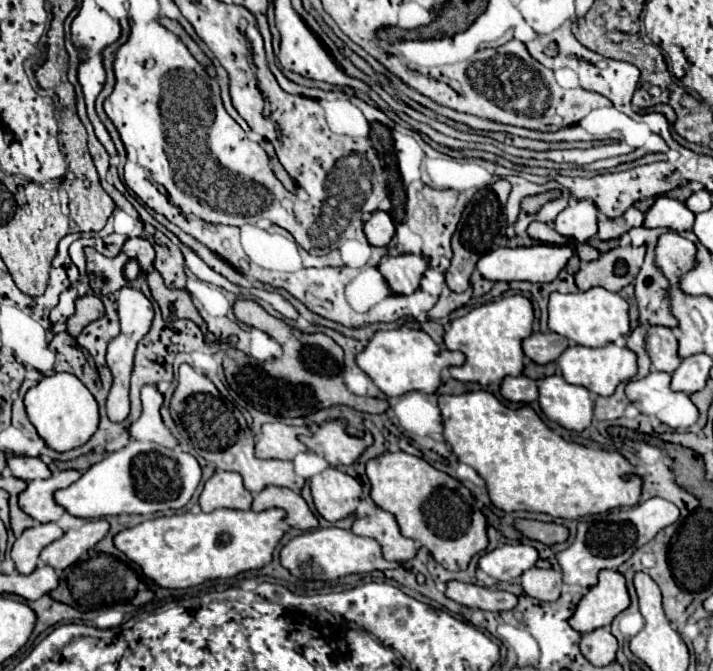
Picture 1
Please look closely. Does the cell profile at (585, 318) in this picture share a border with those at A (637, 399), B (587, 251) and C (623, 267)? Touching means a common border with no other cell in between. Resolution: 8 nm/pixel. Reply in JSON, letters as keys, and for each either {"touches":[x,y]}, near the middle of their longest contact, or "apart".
{"A":"apart","B":"apart","C":{"touches":[601,287]}}

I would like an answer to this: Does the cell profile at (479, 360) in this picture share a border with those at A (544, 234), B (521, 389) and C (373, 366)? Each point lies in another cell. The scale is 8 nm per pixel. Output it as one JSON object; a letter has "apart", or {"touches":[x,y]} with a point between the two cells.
{"A":"apart","B":{"touches":[513,375]},"C":{"touches":[459,351]}}

